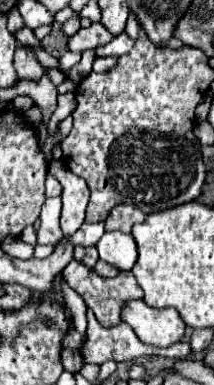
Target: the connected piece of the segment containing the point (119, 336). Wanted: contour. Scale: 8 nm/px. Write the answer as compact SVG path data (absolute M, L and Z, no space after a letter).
M88 309L88 335L86 345L82 349L82 357L86 363L96 365L102 365L104 361L126 363L150 355L180 359L190 355L190 347L188 343L176 343L172 347L148 347L146 343L140 343L132 327L128 327L126 323L118 323L116 327L106 329L96 321L94 313Z

